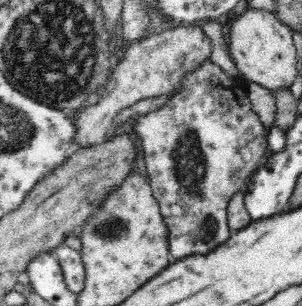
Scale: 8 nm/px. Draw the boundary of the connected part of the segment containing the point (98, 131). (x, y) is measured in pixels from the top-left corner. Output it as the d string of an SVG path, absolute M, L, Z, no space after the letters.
M180 25L131 44L113 69L107 84L101 88L99 101L73 117L72 143L78 146L77 149L103 144L111 120L123 108L129 108L143 98L165 97L179 86L180 76L209 59L210 52L210 39L205 37L201 27L197 26Z

